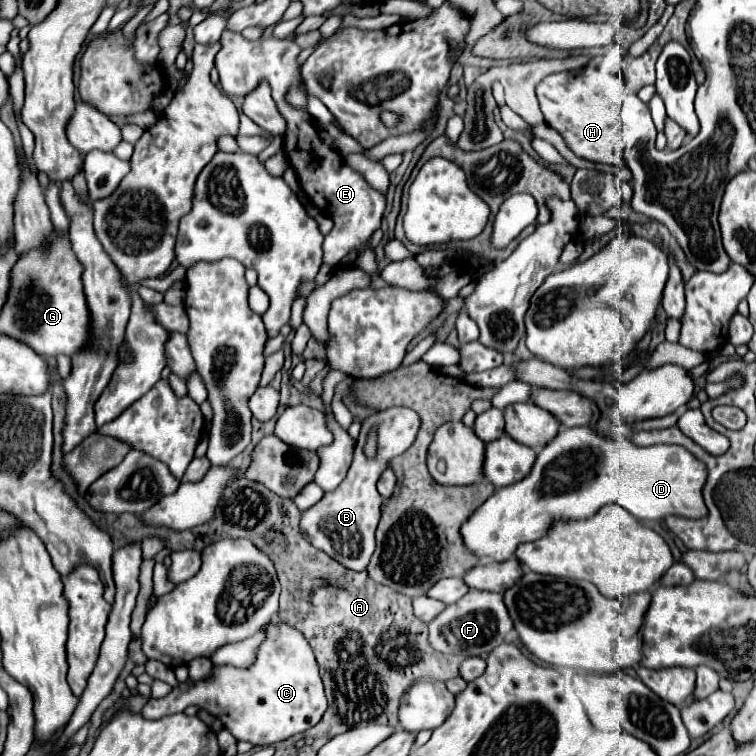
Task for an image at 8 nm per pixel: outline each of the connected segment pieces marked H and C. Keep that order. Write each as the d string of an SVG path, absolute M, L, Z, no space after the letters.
M593 65L575 71L553 73L537 85L537 99L541 103L545 123L563 137L567 147L577 157L609 165L623 165L619 113L625 97L625 79L621 75L601 73Z
M275 621L275 623L267 625L265 639L257 649L255 663L251 667L239 669L239 667L231 667L231 665L213 665L211 679L203 679L203 681L195 681L195 683L185 681L185 683L173 687L173 691L167 697L149 699L149 703L143 707L143 715L147 719L161 719L165 715L183 713L189 705L201 707L201 709L213 713L215 717L219 717L223 721L223 725L227 727L227 731L239 741L249 741L253 745L271 745L271 743L283 741L291 735L311 729L323 717L323 713L327 709L327 699L325 699L323 683L319 677L319 665L315 661L313 649L309 647L307 639L301 635L301 631L291 627L287 621Z

